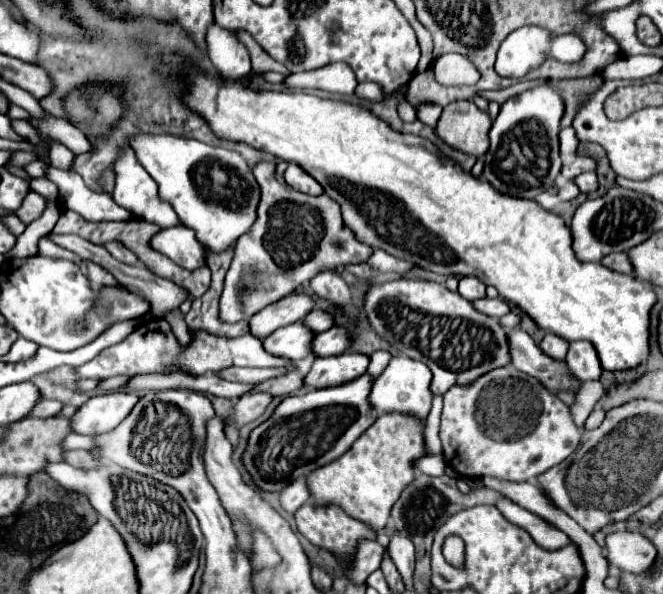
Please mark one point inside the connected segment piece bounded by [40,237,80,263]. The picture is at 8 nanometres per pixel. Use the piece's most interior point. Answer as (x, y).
(48, 248)

